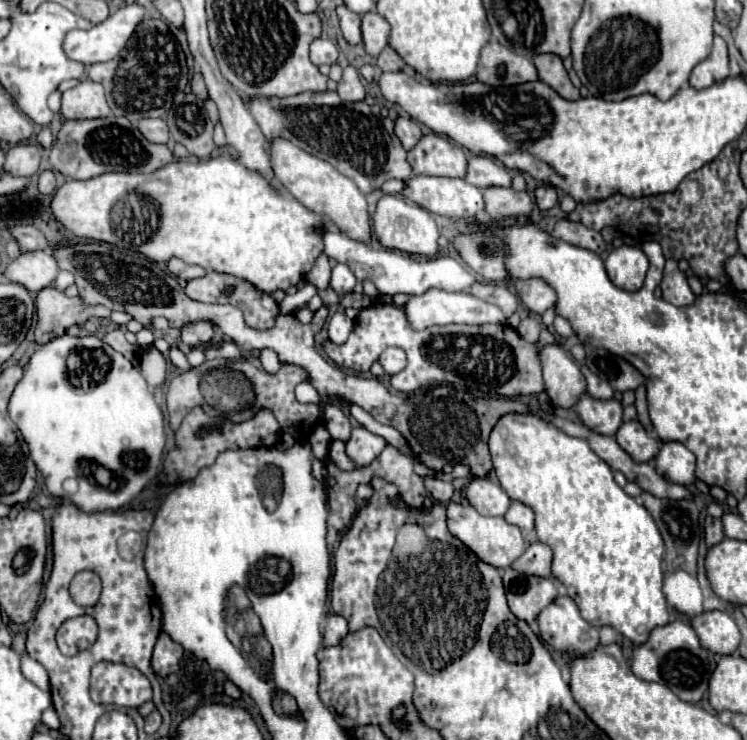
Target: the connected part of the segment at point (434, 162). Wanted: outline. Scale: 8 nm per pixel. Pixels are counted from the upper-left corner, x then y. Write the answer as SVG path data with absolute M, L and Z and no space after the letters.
M428 133L416 147L408 151L408 162L414 175L438 175L438 177L464 177L466 155L448 137Z

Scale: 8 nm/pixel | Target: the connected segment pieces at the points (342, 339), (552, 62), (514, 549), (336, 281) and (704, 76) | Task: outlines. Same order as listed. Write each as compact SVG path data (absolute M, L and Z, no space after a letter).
M342 311L334 313L328 321L328 335L330 335L330 341L332 343L346 343L348 341L348 335L352 333L352 327L354 327L354 321L348 319Z
M536 55L534 65L538 69L538 79L550 85L560 97L568 101L580 99L580 91L570 83L568 73L562 67L562 59L558 55Z
M448 503L446 511L448 511L450 533L458 537L468 549L472 549L478 555L478 559L482 559L488 565L510 567L526 551L526 543L520 529L508 525L502 517L484 517L472 505L462 505L462 503Z
M338 263L338 265L332 269L330 287L332 287L338 295L344 295L344 293L350 293L350 291L354 289L354 285L356 285L356 277L354 277L354 273L352 273L346 265Z
M714 35L714 47L712 53L708 55L708 59L704 59L702 63L698 63L692 69L690 75L690 85L696 89L704 89L710 87L716 81L722 81L730 75L730 67L728 67L728 47L726 41L720 35Z

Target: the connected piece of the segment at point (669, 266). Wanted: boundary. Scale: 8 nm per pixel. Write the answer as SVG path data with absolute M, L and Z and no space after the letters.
M668 259L666 261L664 277L660 281L660 289L662 289L662 297L668 303L678 305L678 307L688 305L688 303L694 303L694 299L696 299L696 295L688 287L686 275L678 269L678 263L674 259Z

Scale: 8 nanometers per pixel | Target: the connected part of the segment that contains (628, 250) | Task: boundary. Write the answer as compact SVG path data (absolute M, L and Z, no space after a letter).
M622 245L606 259L606 273L610 281L624 291L638 291L648 271L648 257L638 247Z

